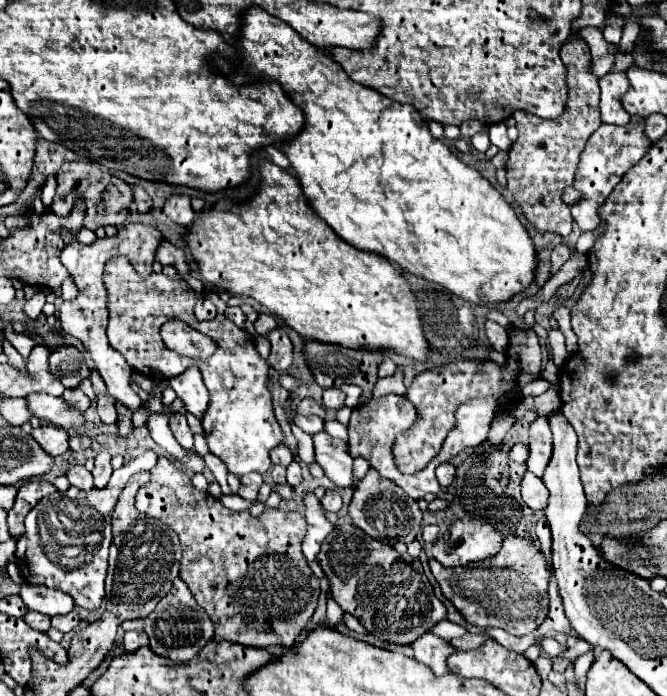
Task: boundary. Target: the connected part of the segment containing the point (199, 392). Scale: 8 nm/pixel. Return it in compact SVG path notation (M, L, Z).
M197 366L187 368L183 374L173 376L167 380L169 386L175 390L177 398L183 400L185 410L195 414L197 418L203 416L203 412L207 410L207 402L209 402L209 392L203 384L201 372Z

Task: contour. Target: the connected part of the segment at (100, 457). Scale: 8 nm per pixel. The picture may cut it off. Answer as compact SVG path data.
M99 452L95 456L95 466L93 466L93 480L95 480L95 488L105 488L109 478L111 478L111 454L107 452Z

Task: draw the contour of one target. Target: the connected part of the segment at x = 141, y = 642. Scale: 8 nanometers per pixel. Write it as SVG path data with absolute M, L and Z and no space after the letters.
M125 632L125 638L123 638L123 646L127 652L135 652L137 648L141 646L149 646L149 640L147 640L147 634L145 632Z

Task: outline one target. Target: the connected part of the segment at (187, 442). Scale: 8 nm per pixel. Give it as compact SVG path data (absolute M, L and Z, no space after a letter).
M173 414L171 420L169 420L169 426L171 426L171 432L173 436L177 438L177 442L183 446L183 448L191 448L193 446L193 434L187 426L187 420L185 420L185 414Z

